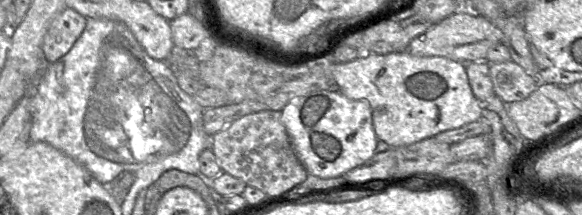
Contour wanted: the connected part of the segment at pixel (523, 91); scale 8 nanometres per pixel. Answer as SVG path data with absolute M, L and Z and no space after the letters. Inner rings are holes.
M512 60L503 63L490 63L490 77L494 94L504 103L512 103L526 99L538 87L536 77L528 75L520 65Z

